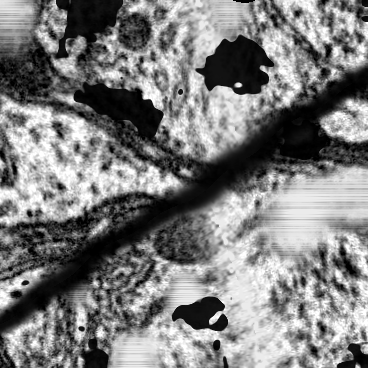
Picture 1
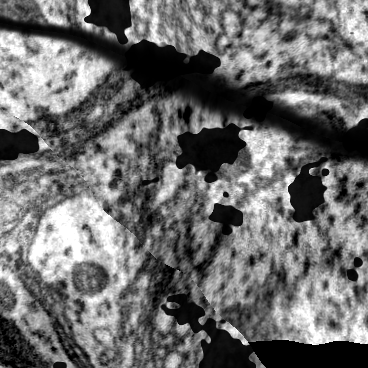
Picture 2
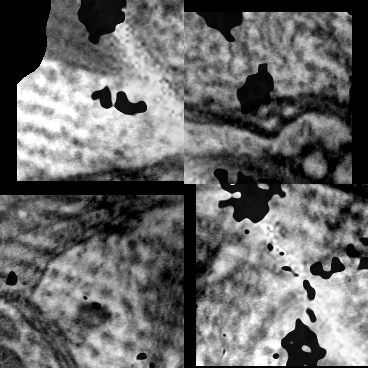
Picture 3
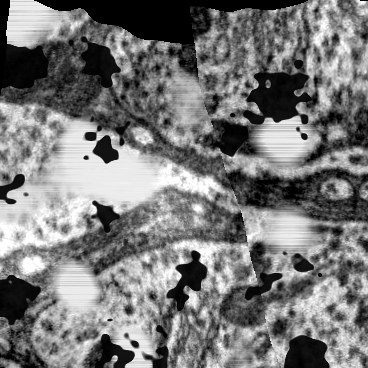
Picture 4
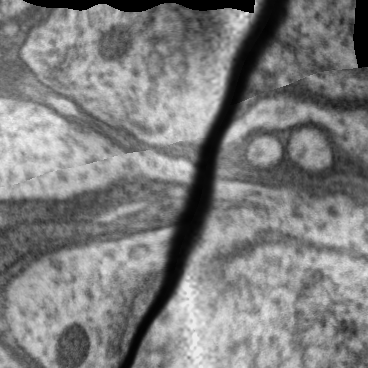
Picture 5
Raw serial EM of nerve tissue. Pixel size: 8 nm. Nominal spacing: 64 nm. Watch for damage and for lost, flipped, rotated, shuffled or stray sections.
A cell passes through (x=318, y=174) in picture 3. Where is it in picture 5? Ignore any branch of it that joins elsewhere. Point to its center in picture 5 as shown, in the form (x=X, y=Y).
(x=265, y=151)

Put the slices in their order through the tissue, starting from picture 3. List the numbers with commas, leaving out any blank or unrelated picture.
3, 2, 1, 5, 4

